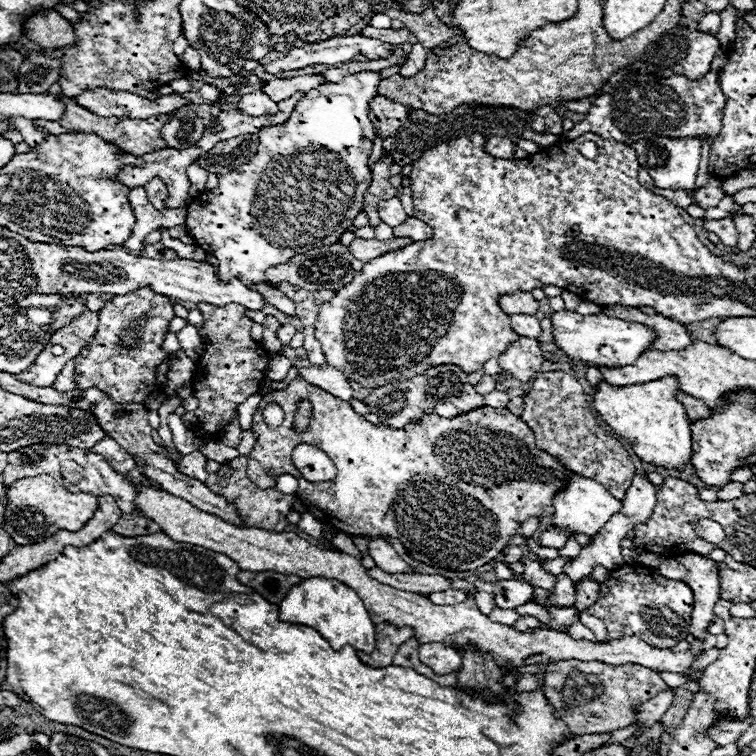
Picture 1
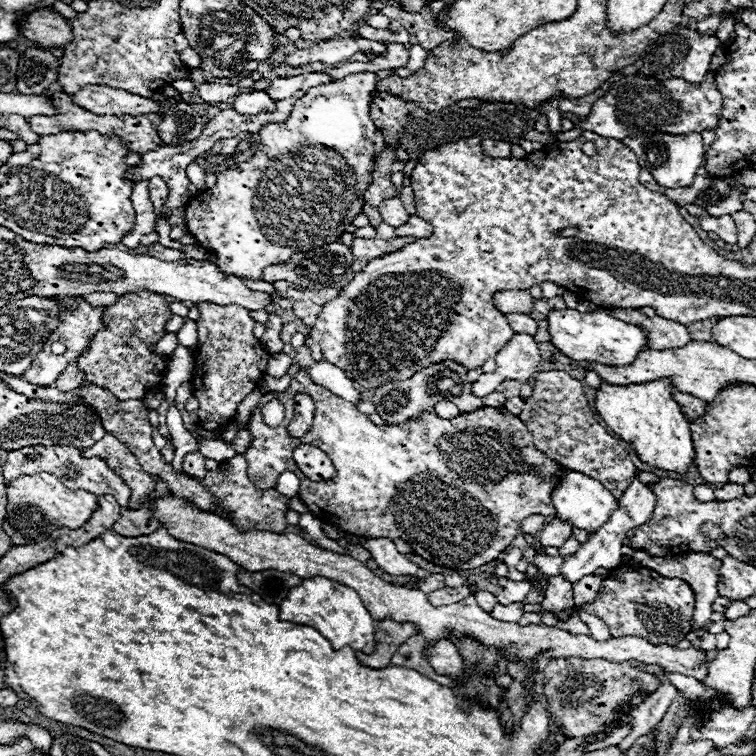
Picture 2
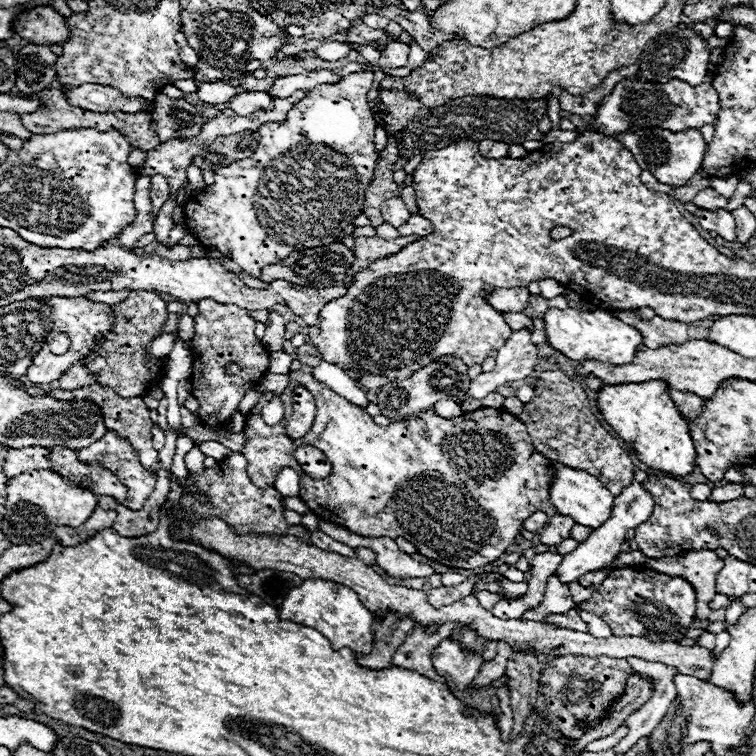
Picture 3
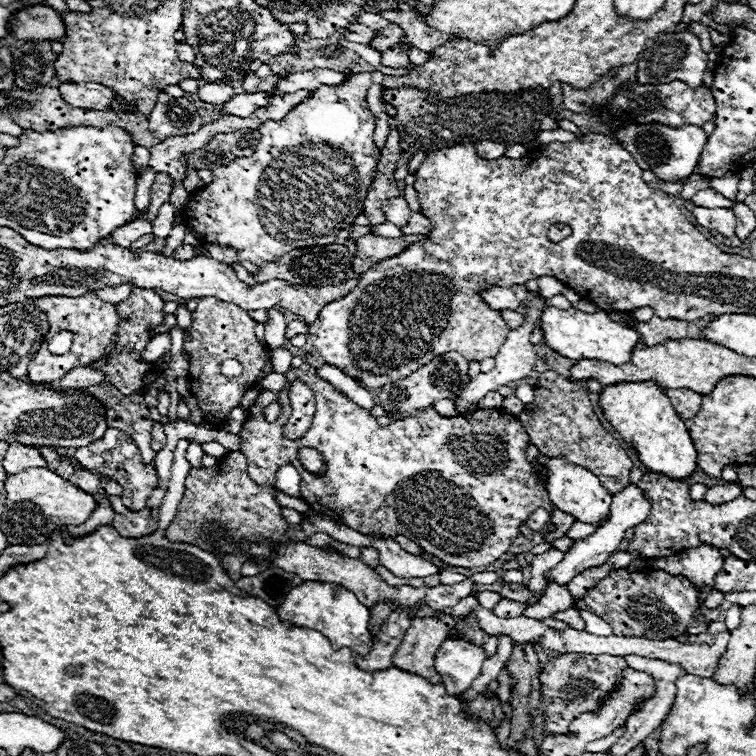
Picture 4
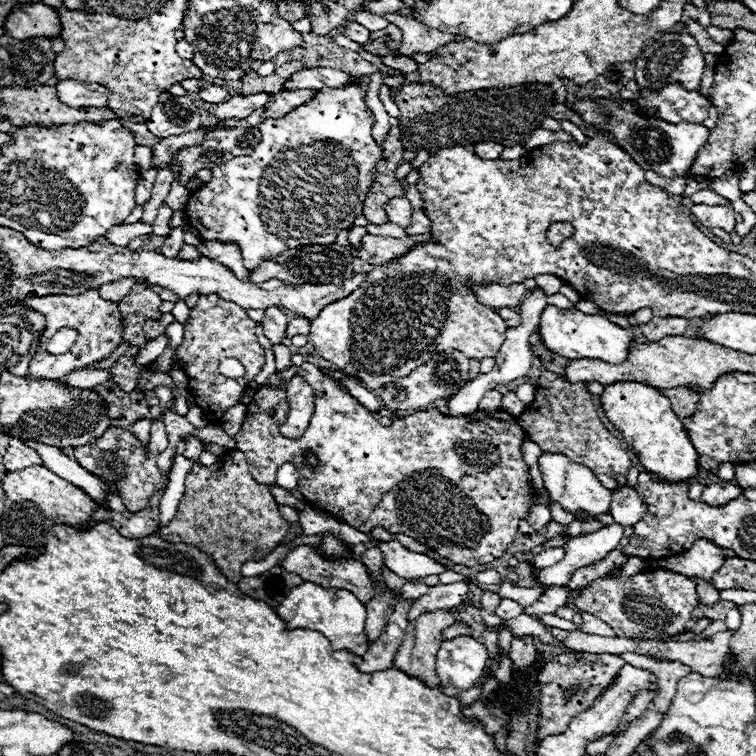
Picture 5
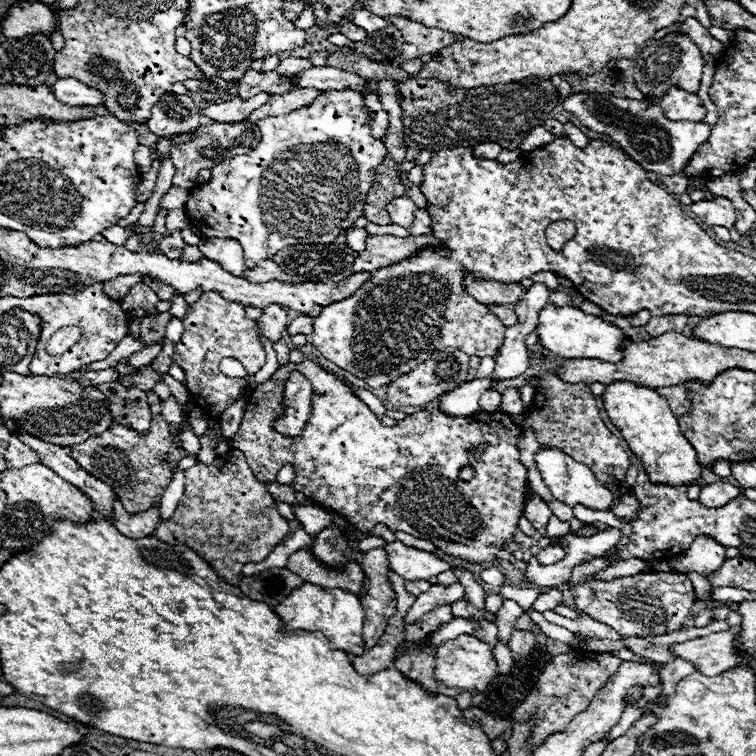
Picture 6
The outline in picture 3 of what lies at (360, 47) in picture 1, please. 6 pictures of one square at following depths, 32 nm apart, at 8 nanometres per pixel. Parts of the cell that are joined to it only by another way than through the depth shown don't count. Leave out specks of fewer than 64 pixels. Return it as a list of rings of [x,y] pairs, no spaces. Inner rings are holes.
[[[326,42],[322,46],[316,48],[316,54],[324,60],[338,60],[338,58],[344,58],[352,48],[344,42]]]

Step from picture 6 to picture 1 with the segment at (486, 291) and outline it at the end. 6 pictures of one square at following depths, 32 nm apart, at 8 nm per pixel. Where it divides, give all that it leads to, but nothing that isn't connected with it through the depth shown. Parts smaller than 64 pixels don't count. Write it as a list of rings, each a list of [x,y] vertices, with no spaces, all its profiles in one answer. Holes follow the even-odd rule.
[[[530,292],[502,294],[498,302],[506,314],[536,314],[538,312],[538,302],[532,298]]]

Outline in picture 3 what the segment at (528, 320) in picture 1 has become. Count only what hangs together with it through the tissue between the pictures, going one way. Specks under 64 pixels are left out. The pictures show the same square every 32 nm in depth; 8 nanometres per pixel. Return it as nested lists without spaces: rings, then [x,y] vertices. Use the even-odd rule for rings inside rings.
[[[504,312],[504,320],[508,322],[508,326],[512,330],[520,330],[520,328],[526,328],[526,326],[530,326],[530,330],[532,330],[532,320],[528,316],[520,314],[520,312]]]

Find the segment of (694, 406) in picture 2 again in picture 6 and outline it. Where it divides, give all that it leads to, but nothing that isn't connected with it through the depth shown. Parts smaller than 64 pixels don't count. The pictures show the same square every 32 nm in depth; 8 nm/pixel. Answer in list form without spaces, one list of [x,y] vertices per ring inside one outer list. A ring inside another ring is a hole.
[[[676,384],[676,386],[668,386],[668,388],[656,388],[656,392],[670,402],[672,412],[676,416],[682,416],[690,410],[690,402],[686,398],[686,386],[684,384]]]

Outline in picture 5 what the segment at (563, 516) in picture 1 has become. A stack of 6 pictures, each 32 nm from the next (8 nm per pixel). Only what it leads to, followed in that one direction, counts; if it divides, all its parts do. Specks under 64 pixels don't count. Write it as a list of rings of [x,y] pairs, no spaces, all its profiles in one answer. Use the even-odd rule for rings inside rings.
[[[542,452],[538,456],[538,468],[542,472],[544,478],[544,486],[550,492],[550,498],[554,502],[560,502],[564,508],[576,512],[576,510],[586,510],[588,514],[604,514],[610,510],[610,502],[612,502],[612,492],[608,488],[604,488],[598,478],[592,474],[592,470],[588,470],[586,466],[580,466],[576,462],[572,462],[568,456],[564,454],[550,454],[550,452]]]

